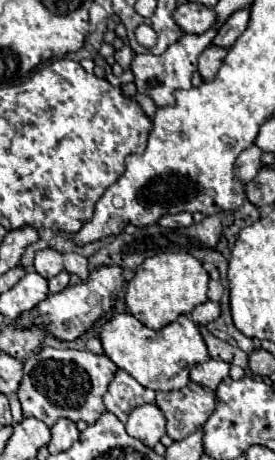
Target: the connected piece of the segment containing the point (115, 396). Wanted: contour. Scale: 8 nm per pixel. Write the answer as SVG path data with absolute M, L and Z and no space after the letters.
M117 370L115 378L109 384L107 394L103 396L105 406L109 412L113 412L123 424L127 422L127 416L133 408L147 404L147 402L155 402L155 390L151 388L143 388L133 376L129 376L123 370Z

